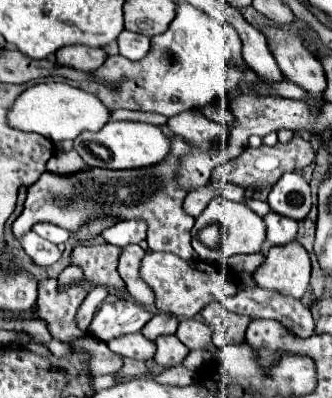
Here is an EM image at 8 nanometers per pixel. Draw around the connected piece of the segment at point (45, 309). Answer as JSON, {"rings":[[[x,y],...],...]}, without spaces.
{"rings":[[[46,278],[38,282],[38,304],[34,316],[48,322],[48,330],[56,340],[70,342],[84,336],[84,332],[80,332],[74,324],[74,314],[84,298],[86,290],[82,286],[72,284],[60,292],[56,280]]]}

